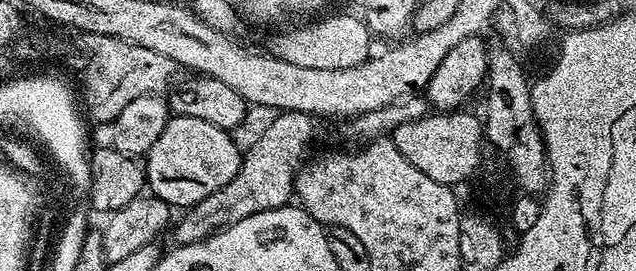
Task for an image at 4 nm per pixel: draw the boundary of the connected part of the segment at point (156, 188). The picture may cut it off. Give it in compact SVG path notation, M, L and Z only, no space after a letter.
M170 115L159 138L155 138L155 146L151 146L143 160L148 191L174 209L184 210L227 186L227 182L235 178L243 155L229 136L232 135L226 129L211 126L211 122L203 122L203 118Z

